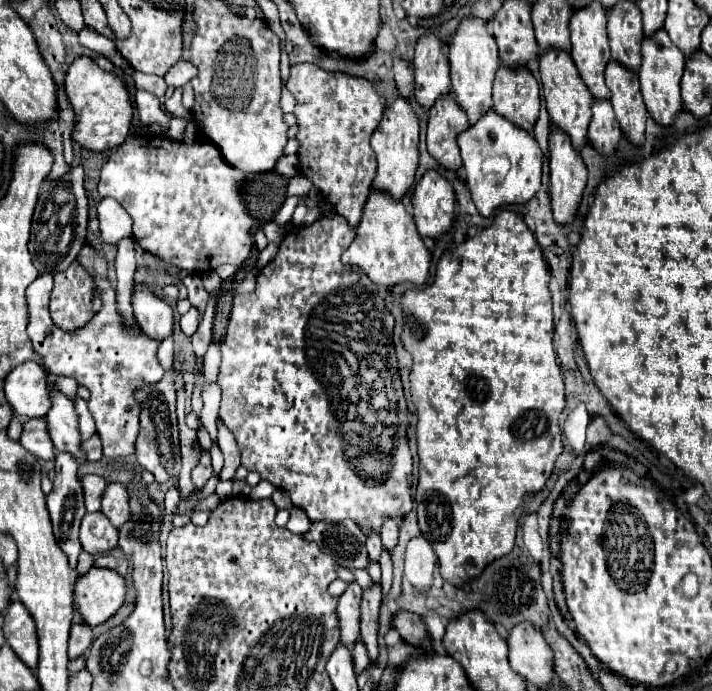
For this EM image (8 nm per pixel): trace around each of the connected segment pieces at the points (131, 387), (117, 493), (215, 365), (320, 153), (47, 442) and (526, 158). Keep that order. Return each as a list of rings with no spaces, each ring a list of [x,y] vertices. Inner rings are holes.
[[[39,275],[27,289],[29,301],[29,325],[27,333],[33,349],[43,357],[47,369],[55,375],[75,377],[79,385],[91,391],[89,411],[97,423],[97,433],[103,441],[103,453],[107,457],[131,455],[135,451],[135,439],[139,435],[139,403],[133,399],[133,391],[145,383],[159,381],[165,369],[157,361],[159,343],[143,333],[131,333],[121,325],[121,317],[115,307],[115,289],[109,279],[97,283],[103,299],[101,311],[89,321],[85,329],[63,331],[53,325],[49,317],[49,305],[43,299],[43,275]]]
[[[121,483],[107,485],[101,501],[101,511],[115,527],[121,527],[129,519],[129,493],[125,485]]]
[[[211,341],[204,355],[204,371],[207,381],[216,381],[221,363],[221,351],[219,351],[219,343]]]
[[[313,63],[291,65],[287,89],[297,99],[293,115],[299,127],[297,157],[301,173],[313,181],[335,211],[355,229],[377,175],[377,161],[369,139],[383,117],[383,103],[365,77],[325,71]]]
[[[27,419],[23,423],[23,433],[21,433],[19,443],[39,459],[53,459],[55,457],[55,449],[53,449],[51,437],[47,433],[45,419]]]
[[[485,113],[477,125],[471,125],[457,137],[465,183],[483,217],[489,217],[503,203],[527,203],[541,187],[543,153],[537,139],[525,129],[517,129],[513,121],[505,121],[499,113]]]

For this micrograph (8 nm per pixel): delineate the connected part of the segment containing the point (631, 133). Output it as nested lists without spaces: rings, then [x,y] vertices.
[[[611,59],[605,69],[605,81],[611,89],[611,103],[621,129],[625,131],[631,143],[641,145],[645,141],[643,133],[649,113],[643,103],[637,73],[621,67],[621,63]]]

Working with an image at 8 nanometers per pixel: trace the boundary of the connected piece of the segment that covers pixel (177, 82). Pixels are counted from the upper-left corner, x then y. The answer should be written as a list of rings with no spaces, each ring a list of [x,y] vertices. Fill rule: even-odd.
[[[177,61],[165,75],[165,83],[171,87],[183,87],[197,75],[197,69],[189,61]]]

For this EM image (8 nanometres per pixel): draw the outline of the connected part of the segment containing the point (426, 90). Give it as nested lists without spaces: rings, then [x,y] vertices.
[[[423,35],[415,47],[415,97],[429,109],[439,95],[449,93],[447,45],[435,35]]]

